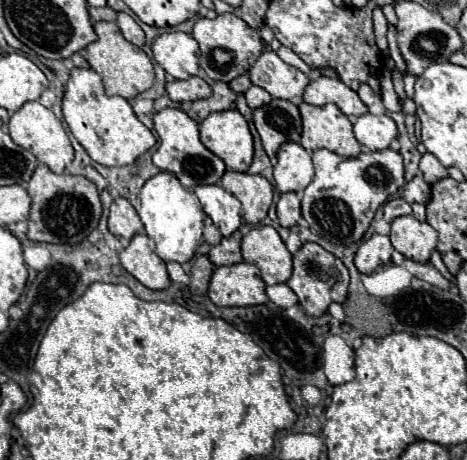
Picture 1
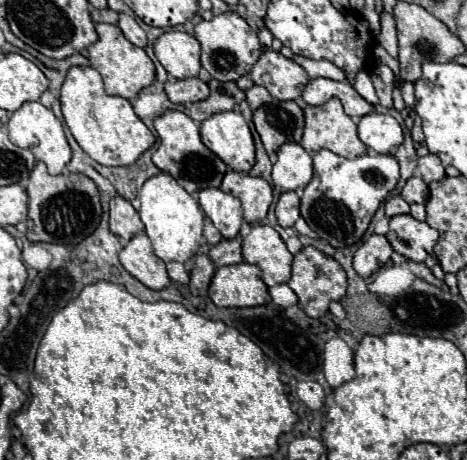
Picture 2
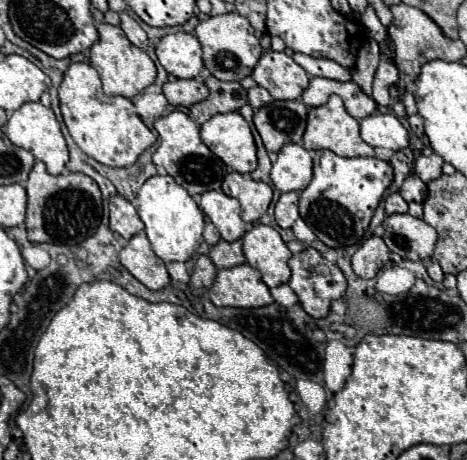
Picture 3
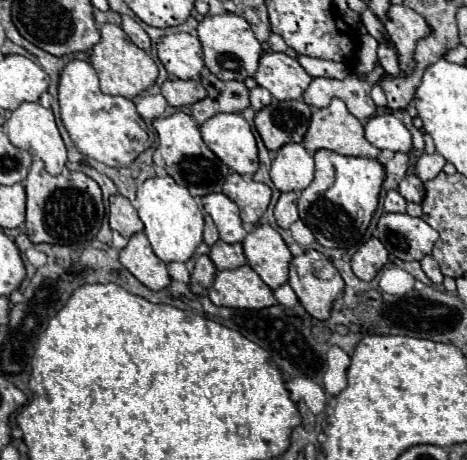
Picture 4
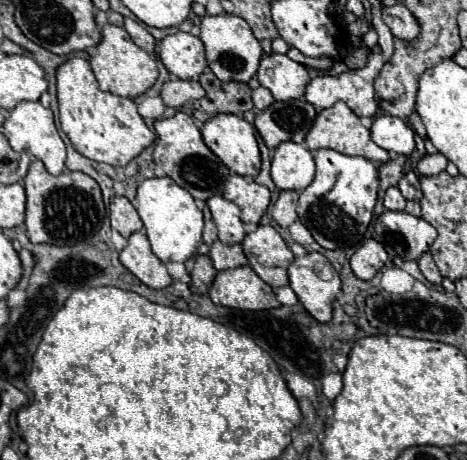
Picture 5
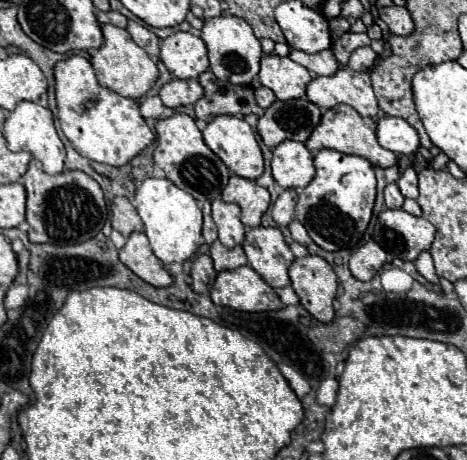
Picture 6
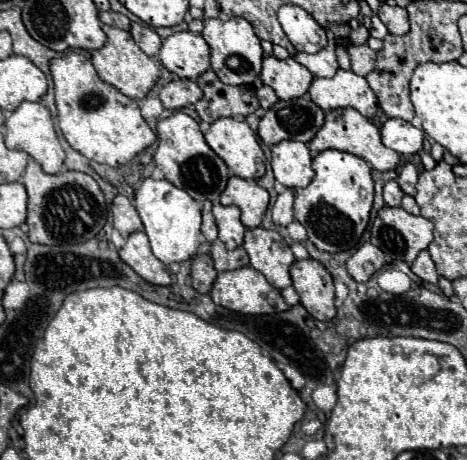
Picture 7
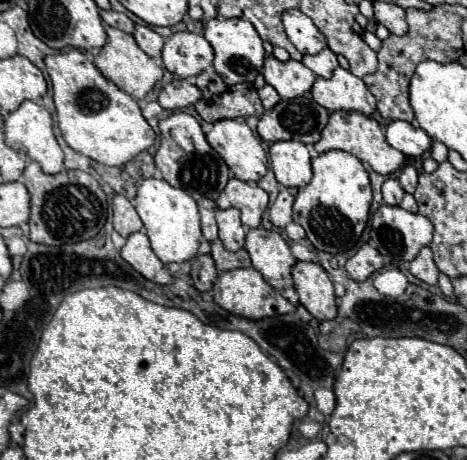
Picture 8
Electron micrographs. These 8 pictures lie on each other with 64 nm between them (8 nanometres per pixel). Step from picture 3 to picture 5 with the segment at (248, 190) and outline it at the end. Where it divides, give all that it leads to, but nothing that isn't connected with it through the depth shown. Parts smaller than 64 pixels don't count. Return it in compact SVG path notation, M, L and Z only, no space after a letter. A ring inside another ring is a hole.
M232 174L228 176L224 186L224 198L240 206L240 218L244 224L258 224L270 204L270 190L266 186L256 184L252 178Z

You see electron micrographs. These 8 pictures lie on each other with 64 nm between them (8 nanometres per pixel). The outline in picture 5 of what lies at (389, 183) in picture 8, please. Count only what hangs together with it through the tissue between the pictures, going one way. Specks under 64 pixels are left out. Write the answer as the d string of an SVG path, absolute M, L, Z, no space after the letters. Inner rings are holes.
M396 186L386 190L386 196L384 196L386 210L404 210L404 204L406 204L406 200L404 200L404 196L400 194L400 190Z

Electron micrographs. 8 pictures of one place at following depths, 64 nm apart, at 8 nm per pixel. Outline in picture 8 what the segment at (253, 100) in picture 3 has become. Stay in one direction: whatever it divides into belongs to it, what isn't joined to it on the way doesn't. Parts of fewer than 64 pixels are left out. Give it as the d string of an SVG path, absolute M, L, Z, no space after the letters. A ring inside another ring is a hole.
M264 86L264 88L260 88L258 90L258 94L260 94L260 100L262 100L262 104L264 104L264 108L266 110L270 110L270 108L274 108L278 102L280 102L280 96L278 96L278 92L272 88L272 86Z

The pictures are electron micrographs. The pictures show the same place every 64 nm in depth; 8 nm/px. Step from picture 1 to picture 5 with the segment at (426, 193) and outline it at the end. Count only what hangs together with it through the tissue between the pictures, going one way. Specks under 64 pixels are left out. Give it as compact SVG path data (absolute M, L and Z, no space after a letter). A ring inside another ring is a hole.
M408 172L402 176L402 180L398 182L398 188L402 192L402 196L406 200L420 200L422 198L422 190L420 190L420 182L418 176L414 172Z

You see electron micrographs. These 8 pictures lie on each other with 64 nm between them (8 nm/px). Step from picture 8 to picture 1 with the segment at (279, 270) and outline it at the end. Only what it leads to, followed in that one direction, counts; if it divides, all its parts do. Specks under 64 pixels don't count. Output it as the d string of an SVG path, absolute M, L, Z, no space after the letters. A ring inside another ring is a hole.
M272 226L252 228L250 234L242 238L242 256L244 256L244 262L250 262L250 264L254 264L254 266L260 268L262 280L268 286L286 282L292 276L292 254L286 250L282 238L278 236L278 232Z

